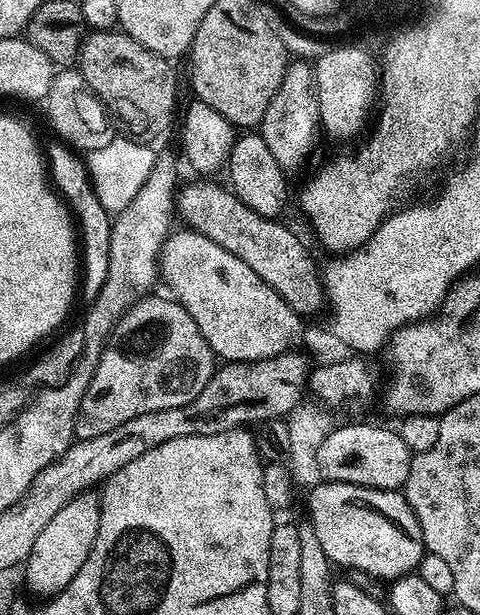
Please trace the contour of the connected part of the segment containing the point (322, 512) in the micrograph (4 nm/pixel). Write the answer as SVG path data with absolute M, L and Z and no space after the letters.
M323 480L309 494L307 514L329 561L347 570L359 569L380 580L392 580L405 573L412 573L426 553L422 529L402 491L371 489L369 486Z

